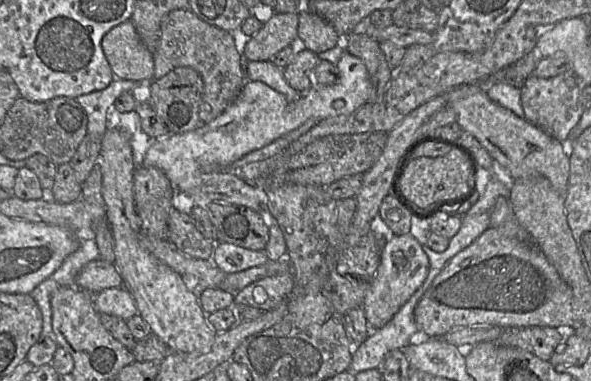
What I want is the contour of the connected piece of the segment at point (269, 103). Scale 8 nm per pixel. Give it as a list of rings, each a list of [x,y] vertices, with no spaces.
[[[348,52],[343,53],[336,67],[338,78],[334,84],[314,84],[293,101],[263,82],[248,80],[234,102],[212,121],[194,130],[154,139],[140,165],[161,170],[174,192],[178,189],[179,193],[188,193],[199,175],[229,169],[242,156],[284,136],[308,119],[320,121],[350,114],[370,100],[372,86],[367,68],[361,59]]]

